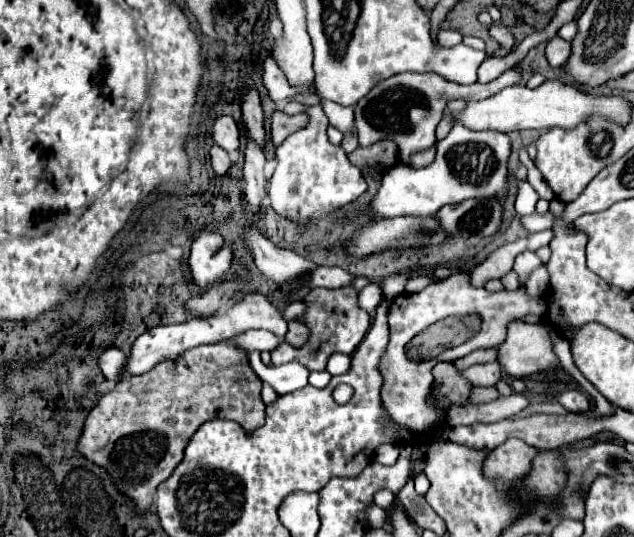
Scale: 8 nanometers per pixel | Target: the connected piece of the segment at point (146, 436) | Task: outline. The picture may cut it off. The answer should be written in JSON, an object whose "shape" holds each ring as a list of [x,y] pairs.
{"shape":[[[235,343],[199,345],[177,359],[161,361],[143,375],[117,383],[89,413],[79,451],[113,473],[117,489],[133,499],[143,513],[151,507],[159,483],[181,463],[183,449],[195,429],[207,419],[231,419],[245,431],[265,423],[261,379],[249,367],[245,351]]]}

